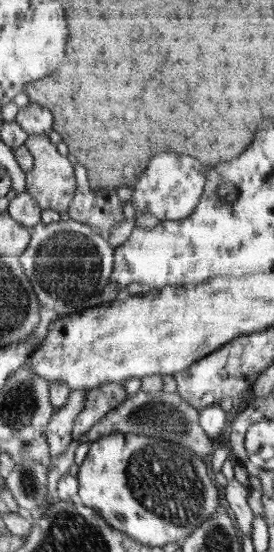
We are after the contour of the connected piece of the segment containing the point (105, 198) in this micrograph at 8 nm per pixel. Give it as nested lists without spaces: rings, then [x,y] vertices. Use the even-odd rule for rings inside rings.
[[[76,164],[75,174],[77,178],[77,191],[68,210],[70,218],[90,225],[108,238],[111,232],[121,224],[121,222],[127,220],[126,216],[124,216],[124,202],[120,200],[120,196],[118,196],[118,192],[116,192],[116,187],[94,190],[89,183],[88,170],[84,168],[84,166]]]

